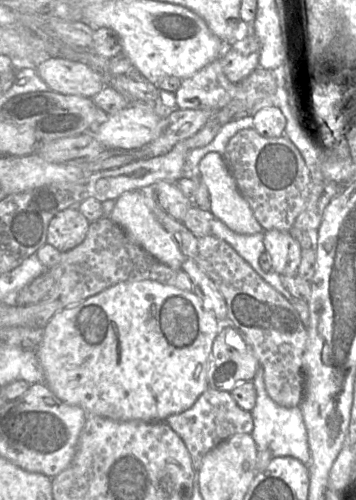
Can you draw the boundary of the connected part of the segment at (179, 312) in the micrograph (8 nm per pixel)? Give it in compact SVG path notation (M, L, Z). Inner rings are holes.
M154 280L119 282L74 306L58 311L48 321L43 328L43 338L37 349L37 357L44 374L44 384L60 400L81 407L87 415L97 415L117 421L165 422L169 416L182 413L191 408L208 389L208 363L214 340L218 335L217 322L218 320L203 307L201 300L192 292Z

